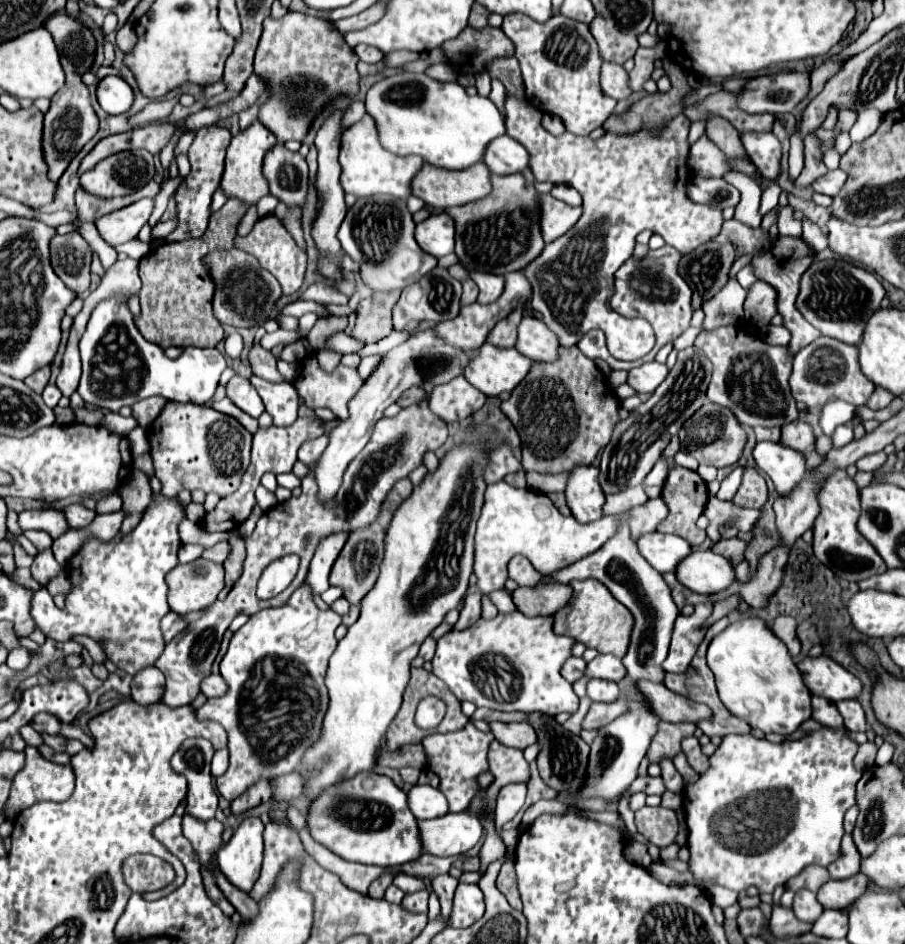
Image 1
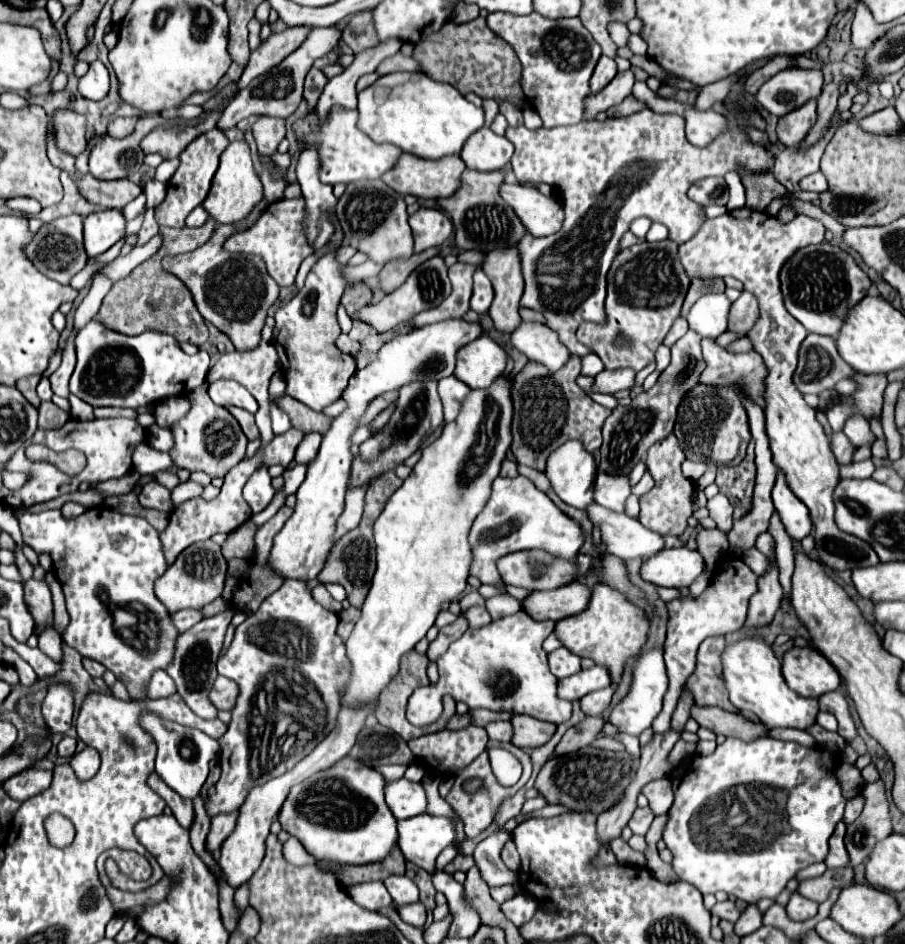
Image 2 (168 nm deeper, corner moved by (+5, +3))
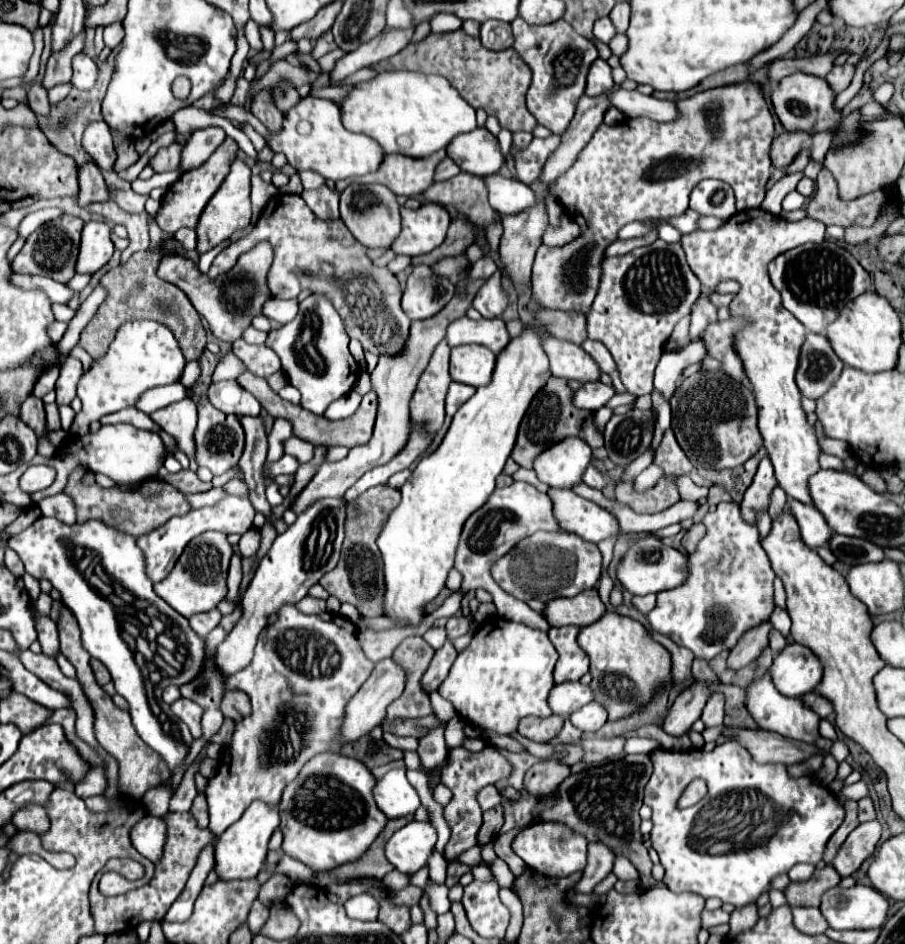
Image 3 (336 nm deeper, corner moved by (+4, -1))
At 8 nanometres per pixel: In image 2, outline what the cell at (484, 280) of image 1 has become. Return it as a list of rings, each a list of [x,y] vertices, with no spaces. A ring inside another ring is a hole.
[[[478,268],[474,274],[474,296],[470,300],[470,308],[476,310],[478,314],[484,314],[488,312],[492,300],[494,300],[494,288],[490,280],[484,276],[482,268]]]

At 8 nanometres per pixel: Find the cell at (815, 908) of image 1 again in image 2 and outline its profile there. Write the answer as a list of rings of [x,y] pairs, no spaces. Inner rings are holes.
[[[794,892],[794,894],[790,896],[790,902],[786,904],[786,912],[788,912],[788,916],[790,916],[792,920],[804,922],[804,920],[816,916],[818,904],[812,902],[812,900],[808,900],[808,898],[804,898],[804,896],[800,896],[798,892]]]

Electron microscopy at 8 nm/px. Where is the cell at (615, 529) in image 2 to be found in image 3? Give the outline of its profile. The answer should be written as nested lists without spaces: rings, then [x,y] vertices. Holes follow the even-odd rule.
[[[549,488],[547,492],[553,500],[553,514],[561,528],[581,536],[585,542],[599,544],[607,538],[619,536],[619,522],[605,508],[591,500],[585,500],[569,490]]]

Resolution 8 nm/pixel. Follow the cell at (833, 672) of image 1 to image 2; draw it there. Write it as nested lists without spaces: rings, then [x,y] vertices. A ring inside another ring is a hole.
[[[790,648],[782,658],[782,676],[790,690],[804,698],[818,698],[840,686],[832,664],[814,648]]]

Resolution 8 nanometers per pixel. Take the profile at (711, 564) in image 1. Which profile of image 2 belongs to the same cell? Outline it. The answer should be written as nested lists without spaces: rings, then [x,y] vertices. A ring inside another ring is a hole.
[[[664,548],[642,562],[640,578],[654,586],[686,588],[700,576],[702,568],[704,560],[696,550]]]

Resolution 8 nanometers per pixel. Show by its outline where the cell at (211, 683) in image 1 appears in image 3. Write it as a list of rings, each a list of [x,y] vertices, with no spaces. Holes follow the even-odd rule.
[[[225,690],[223,700],[221,700],[221,712],[225,718],[239,722],[243,716],[247,716],[251,712],[249,696],[241,690]]]

